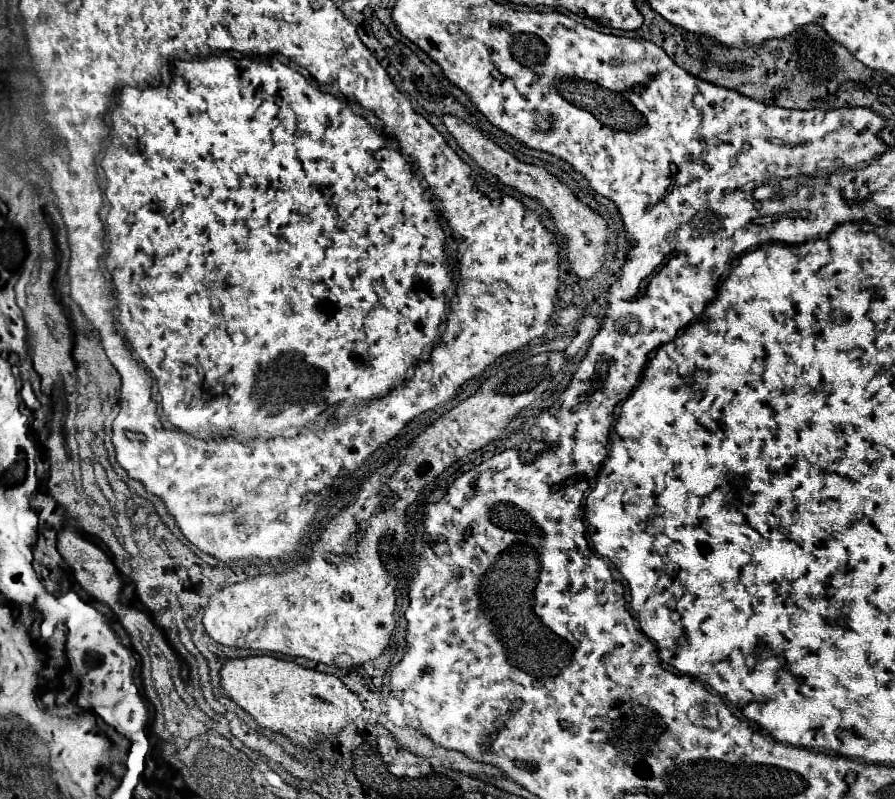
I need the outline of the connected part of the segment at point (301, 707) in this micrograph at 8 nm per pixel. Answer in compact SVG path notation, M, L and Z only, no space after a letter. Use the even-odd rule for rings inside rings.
M274 656L234 658L220 670L224 692L242 706L254 720L270 730L282 732L292 740L292 734L302 734L312 742L328 740L354 722L362 714L362 704L336 676L304 668L292 660Z

